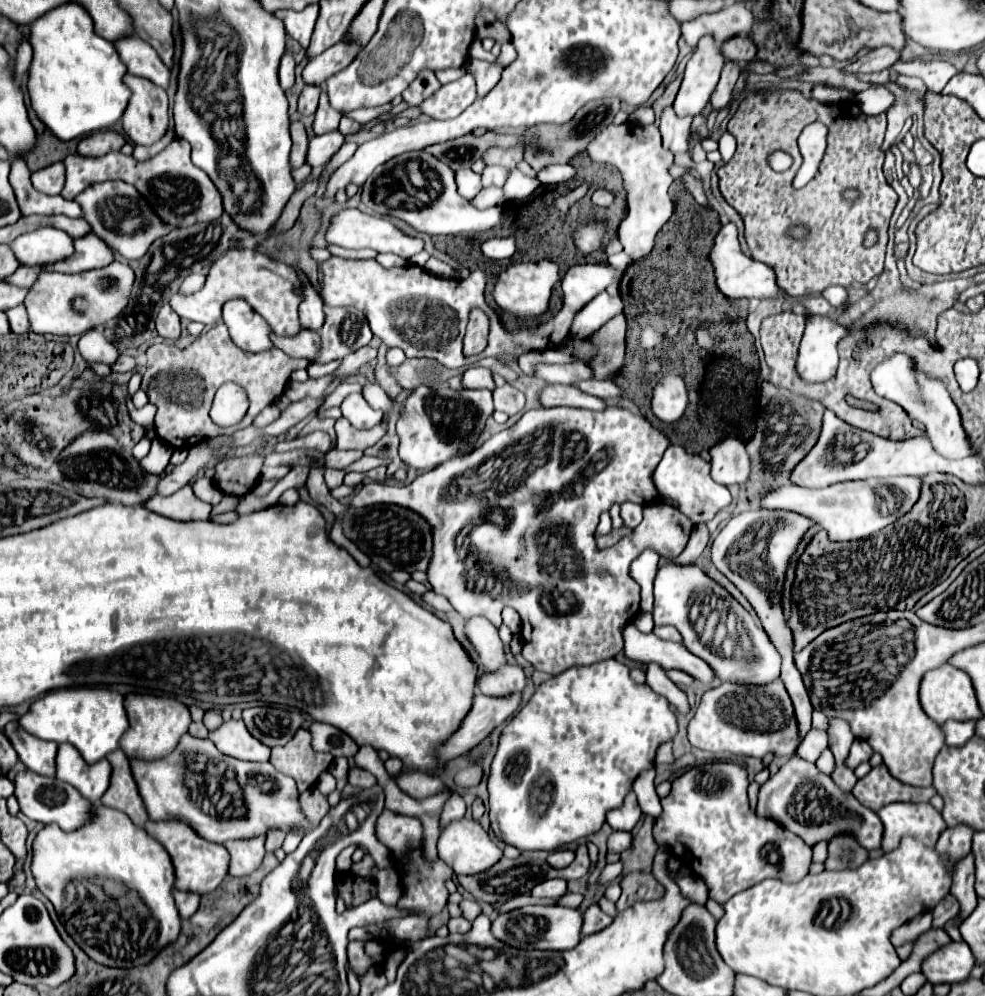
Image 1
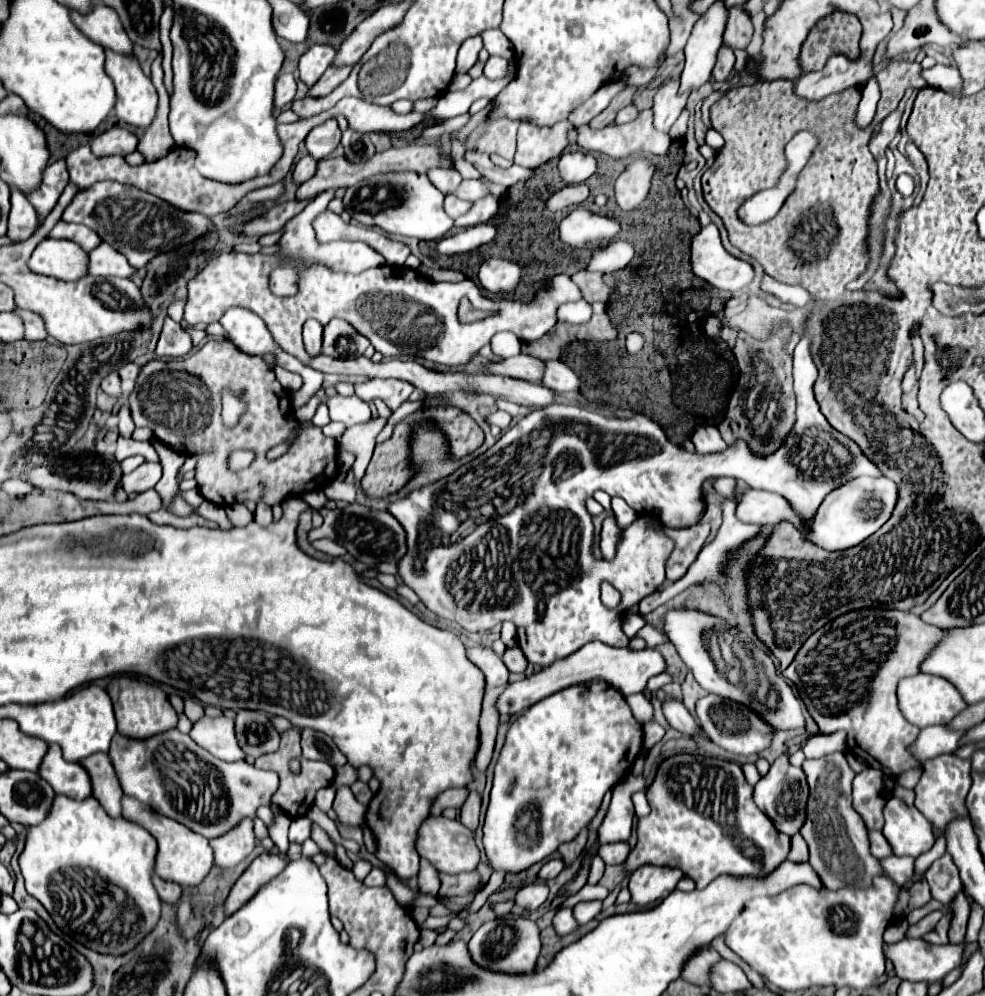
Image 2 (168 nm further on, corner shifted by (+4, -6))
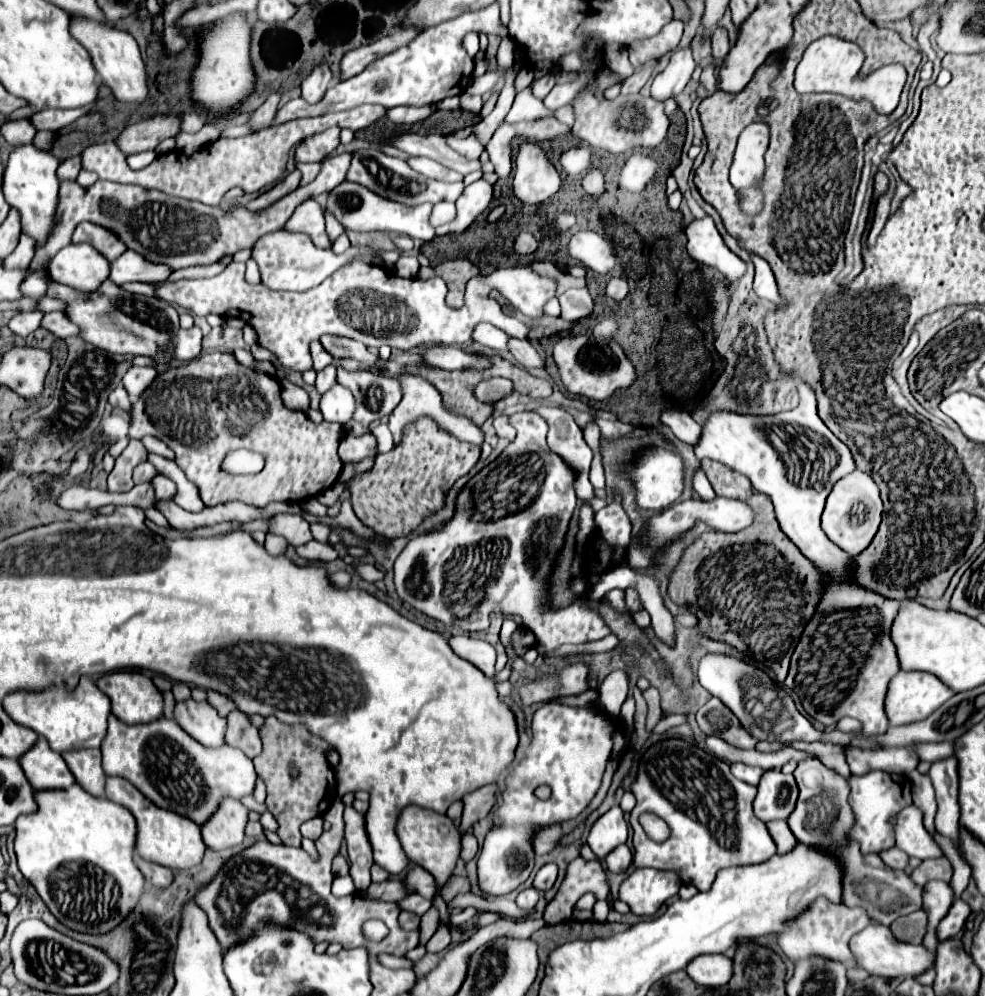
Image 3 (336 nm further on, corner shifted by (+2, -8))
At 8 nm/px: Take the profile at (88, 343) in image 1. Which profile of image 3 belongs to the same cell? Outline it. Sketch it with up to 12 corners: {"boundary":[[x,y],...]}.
{"boundary":[[123,387],[111,391],[109,403],[125,411],[131,409]]}

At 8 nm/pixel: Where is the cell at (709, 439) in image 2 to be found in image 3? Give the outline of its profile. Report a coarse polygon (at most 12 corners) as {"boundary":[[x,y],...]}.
{"boundary":[[663,411],[661,421],[689,445],[703,427],[685,411]]}

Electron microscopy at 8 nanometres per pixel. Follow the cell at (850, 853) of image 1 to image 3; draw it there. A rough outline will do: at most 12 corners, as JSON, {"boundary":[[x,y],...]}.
{"boundary":[[799,763],[799,843],[837,859],[843,903],[883,925],[921,909],[921,887],[851,839],[849,781]]}

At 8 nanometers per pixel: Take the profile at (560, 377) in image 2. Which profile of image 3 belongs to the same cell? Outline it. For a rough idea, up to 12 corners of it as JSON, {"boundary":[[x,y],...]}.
{"boundary":[[511,339],[509,351],[525,369],[543,369],[545,361],[527,339]]}

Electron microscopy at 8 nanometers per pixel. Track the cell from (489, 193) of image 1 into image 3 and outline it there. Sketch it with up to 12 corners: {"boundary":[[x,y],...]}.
{"boundary":[[437,203],[433,207],[433,225],[455,219],[455,203]]}

